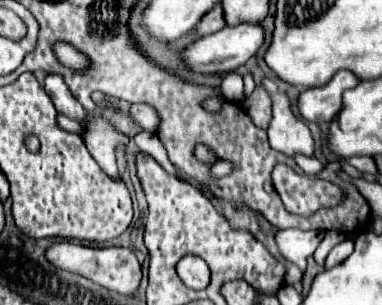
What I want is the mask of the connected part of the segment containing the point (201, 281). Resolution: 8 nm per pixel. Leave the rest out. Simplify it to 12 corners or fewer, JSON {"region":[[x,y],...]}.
{"region":[[192,255],[178,263],[178,275],[190,289],[210,281],[206,263]]}

